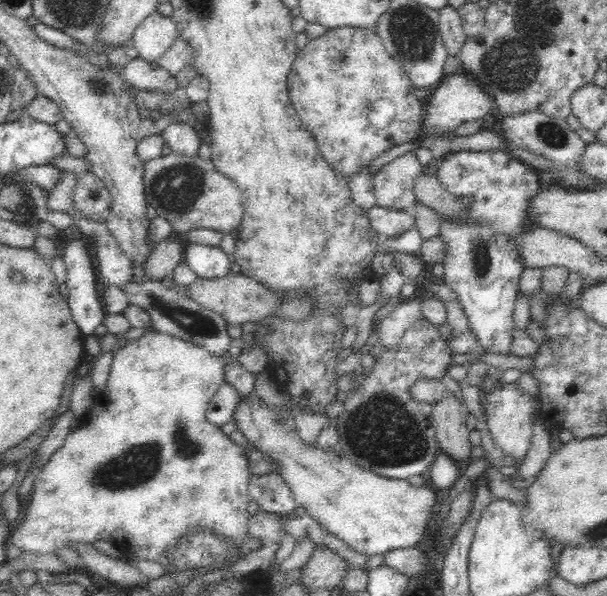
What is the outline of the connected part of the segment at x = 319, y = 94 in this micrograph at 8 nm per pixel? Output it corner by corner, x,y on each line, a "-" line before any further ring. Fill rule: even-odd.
375,28
327,29
322,36
311,39
300,49
287,76
289,102
313,135
321,156
339,176
347,180
368,168
371,160
375,160
383,152
398,144
417,141
417,136
422,130
423,106
415,95
415,89
416,86
413,86
406,70
386,51
-
381,98
391,100
395,108
393,120
385,128
375,127
369,118
369,108
373,106
373,102

